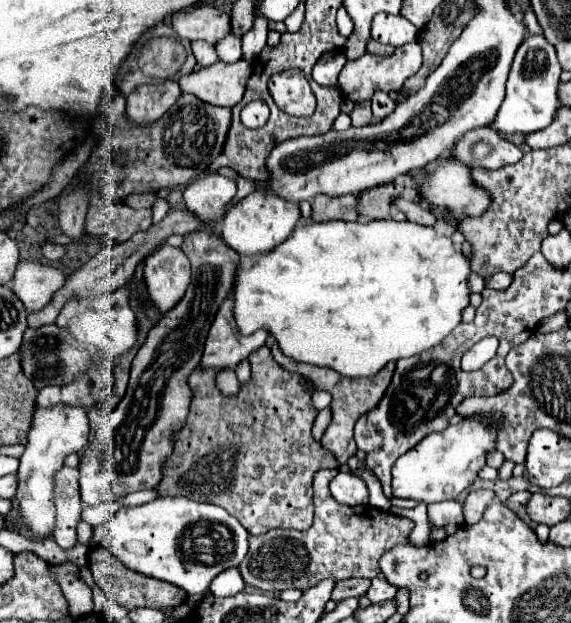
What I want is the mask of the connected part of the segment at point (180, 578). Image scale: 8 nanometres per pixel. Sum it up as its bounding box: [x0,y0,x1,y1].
[92,496,248,594]

